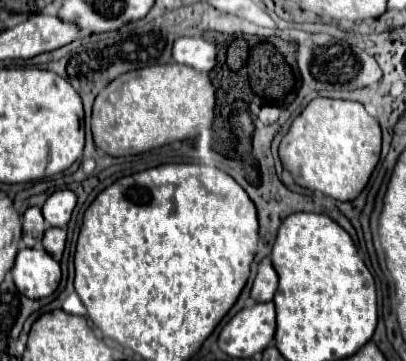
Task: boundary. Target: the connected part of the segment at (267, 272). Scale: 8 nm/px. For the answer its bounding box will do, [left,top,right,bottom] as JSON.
[252,258,278,302]

